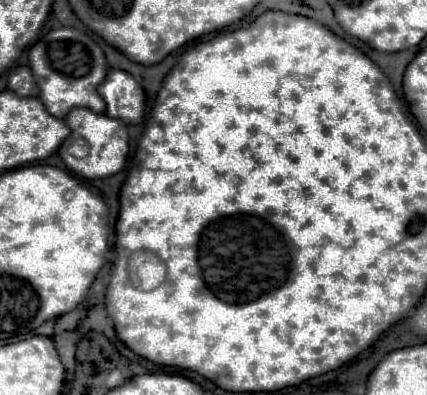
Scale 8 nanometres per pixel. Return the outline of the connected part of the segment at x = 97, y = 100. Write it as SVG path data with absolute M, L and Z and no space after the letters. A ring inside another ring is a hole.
M76 28L52 30L30 48L28 58L36 84L40 88L40 100L50 114L64 118L74 106L86 106L88 110L104 112L106 102L96 88L104 80L108 64L102 48L90 36Z

